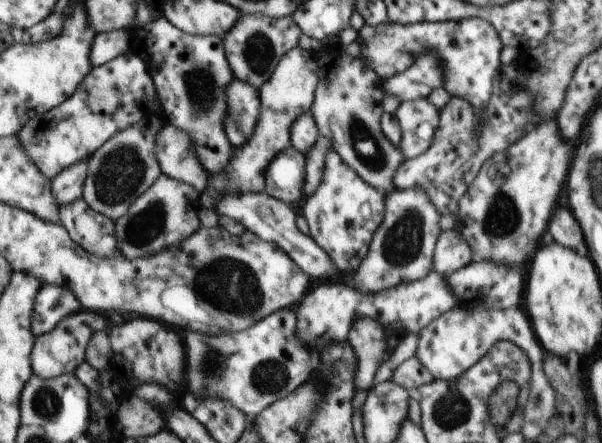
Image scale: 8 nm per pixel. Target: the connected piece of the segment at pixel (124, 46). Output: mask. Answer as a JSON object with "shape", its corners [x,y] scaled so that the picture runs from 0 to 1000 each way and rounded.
{"shape":[[[198,68],[159,77],[150,106],[153,151],[166,149],[216,115],[214,70]]]}

